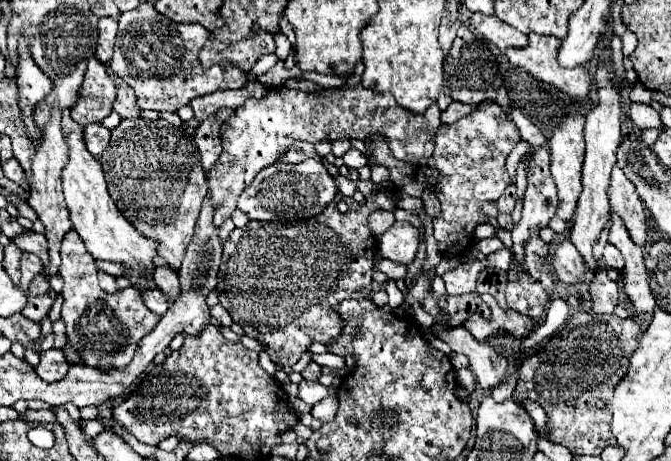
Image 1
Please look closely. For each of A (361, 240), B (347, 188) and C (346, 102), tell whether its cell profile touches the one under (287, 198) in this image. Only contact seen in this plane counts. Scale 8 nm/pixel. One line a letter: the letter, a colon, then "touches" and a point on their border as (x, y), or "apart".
A: touches (298, 219)
B: touches (336, 184)
C: touches (253, 180)

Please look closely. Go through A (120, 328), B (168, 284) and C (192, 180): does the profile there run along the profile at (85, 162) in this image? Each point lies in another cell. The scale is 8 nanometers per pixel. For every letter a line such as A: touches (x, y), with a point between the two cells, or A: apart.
A: touches (91, 254)
B: touches (153, 278)
C: touches (122, 212)

